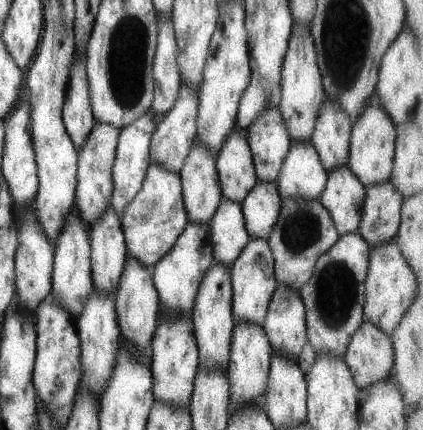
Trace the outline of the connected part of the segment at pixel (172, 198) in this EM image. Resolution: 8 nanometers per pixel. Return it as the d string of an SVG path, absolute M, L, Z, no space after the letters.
M151 163L145 172L139 192L123 208L120 225L126 254L131 258L137 258L137 262L141 266L147 266L147 270L151 272L155 262L163 254L167 254L167 250L173 246L175 238L187 224L187 212L183 208L183 195L178 174Z

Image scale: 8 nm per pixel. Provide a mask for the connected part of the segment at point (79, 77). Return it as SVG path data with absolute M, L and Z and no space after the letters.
M74 50L69 65L67 84L63 91L61 118L69 140L75 146L75 150L79 150L94 123L87 94L85 54L81 50Z

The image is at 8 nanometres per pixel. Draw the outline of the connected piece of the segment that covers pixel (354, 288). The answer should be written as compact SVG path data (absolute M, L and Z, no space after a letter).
M355 232L338 236L335 244L321 254L313 274L299 289L303 302L306 336L314 354L335 354L342 358L351 334L364 321L365 278L369 268L369 244Z

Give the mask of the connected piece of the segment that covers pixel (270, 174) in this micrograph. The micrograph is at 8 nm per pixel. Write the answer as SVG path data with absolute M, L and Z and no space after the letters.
M267 108L255 122L251 122L247 131L247 144L256 180L259 182L276 182L279 168L287 156L290 145L287 128L278 108Z

